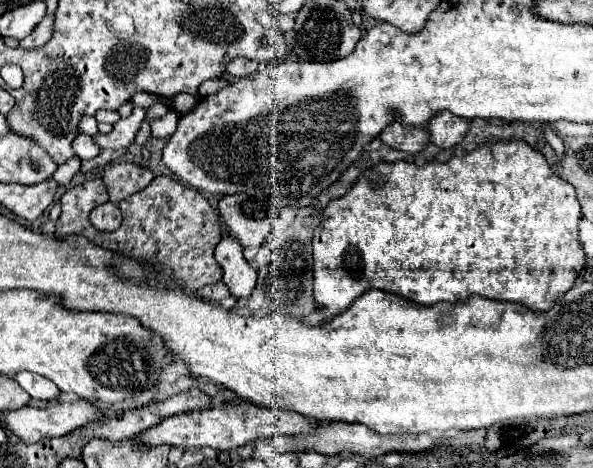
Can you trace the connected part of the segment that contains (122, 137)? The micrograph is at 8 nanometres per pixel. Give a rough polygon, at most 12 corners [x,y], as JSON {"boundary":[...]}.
{"boundary":[[146,108],[120,118],[110,134],[92,138],[100,148],[128,148],[134,142]]}

